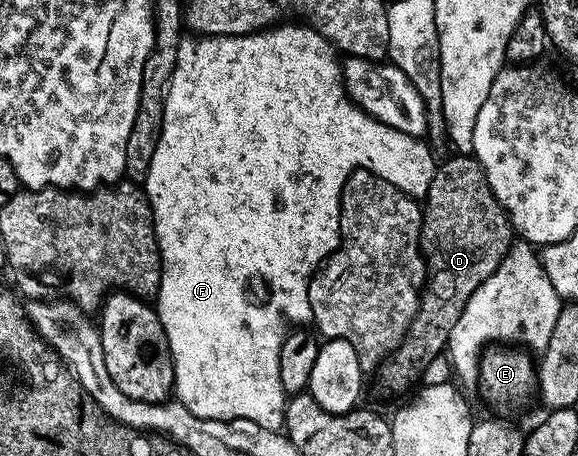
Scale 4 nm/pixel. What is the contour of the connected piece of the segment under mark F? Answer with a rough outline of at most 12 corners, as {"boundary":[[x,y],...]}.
{"boundary":[[311,25],[181,38],[142,184],[175,398],[283,428],[278,353],[372,171],[438,159]]}

